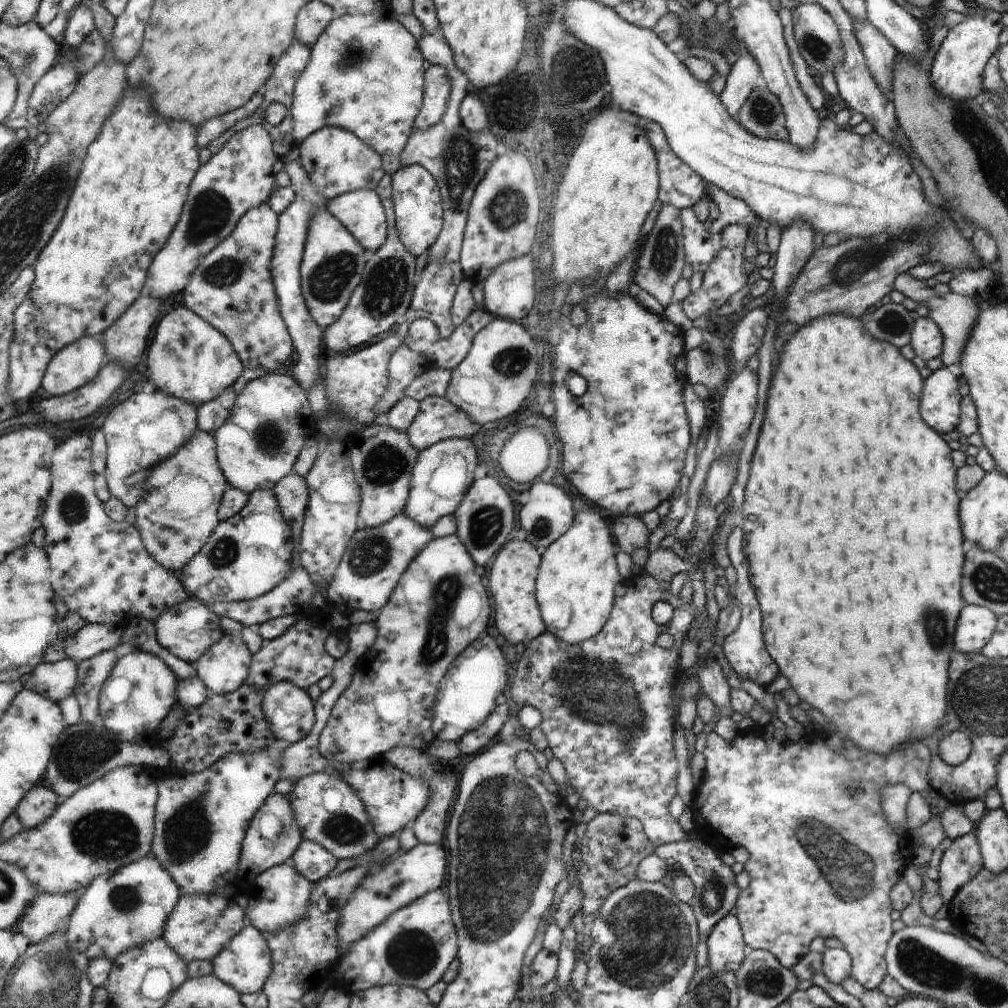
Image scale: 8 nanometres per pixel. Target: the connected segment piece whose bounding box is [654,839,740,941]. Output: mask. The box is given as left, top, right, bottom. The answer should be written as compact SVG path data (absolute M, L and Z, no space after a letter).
M700 839L663 844L655 848L654 854L677 860L676 871L688 875L694 883L696 894L690 903L695 919L698 920L699 940L706 940L714 925L728 915L736 904L740 890L734 881L735 874L731 867L720 859L713 846Z

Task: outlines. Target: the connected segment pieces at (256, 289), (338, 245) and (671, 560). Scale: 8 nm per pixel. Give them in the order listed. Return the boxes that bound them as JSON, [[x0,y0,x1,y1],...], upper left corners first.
[[184,204,295,373],[301,208,367,330],[644,549,700,591]]

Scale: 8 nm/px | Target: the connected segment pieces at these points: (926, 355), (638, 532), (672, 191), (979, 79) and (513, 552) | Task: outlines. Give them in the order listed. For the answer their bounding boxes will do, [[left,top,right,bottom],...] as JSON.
[[911,316,944,360],[612,515,651,554],[642,124,708,236],[928,6,1002,101],[488,540,546,648]]

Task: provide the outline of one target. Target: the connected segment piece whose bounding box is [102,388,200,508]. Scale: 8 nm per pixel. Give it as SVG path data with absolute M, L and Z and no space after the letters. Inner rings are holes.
M156 388L152 392L141 391L132 395L109 414L102 429L109 445L105 473L114 497L119 498L128 508L137 508L145 495L145 483L130 487L126 484L126 480L140 470L148 471L154 468L164 461L164 458L171 458L174 454L170 452L170 456L162 456L156 452L154 446L148 446L148 444L176 444L176 446L188 444L199 430L199 408L200 406L194 403L167 395ZM170 422L178 422L174 426L178 432L170 432ZM142 424L148 424L152 428L150 440L142 438L142 432L140 432Z

